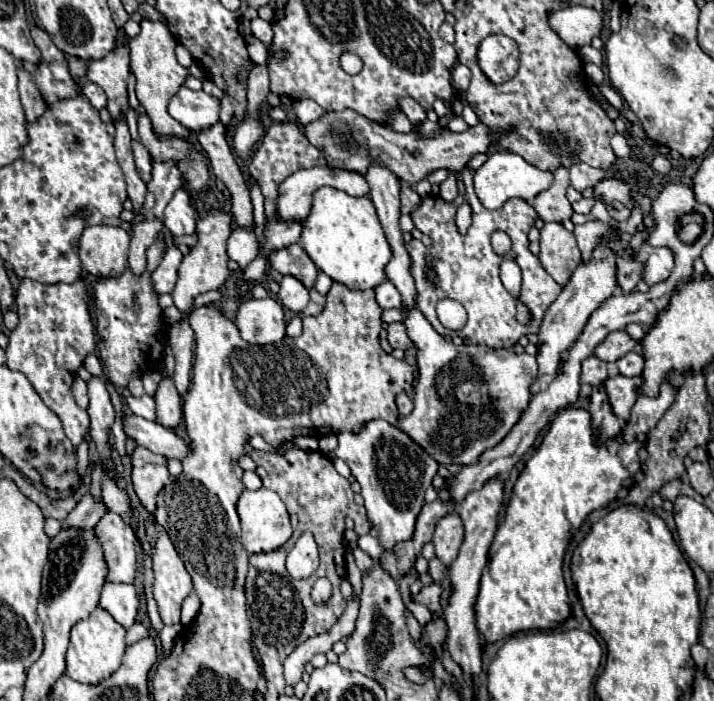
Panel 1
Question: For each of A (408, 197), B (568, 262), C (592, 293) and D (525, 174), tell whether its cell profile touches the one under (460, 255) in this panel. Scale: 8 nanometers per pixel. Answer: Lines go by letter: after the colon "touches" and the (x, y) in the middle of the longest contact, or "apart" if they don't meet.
A: touches (416, 208)
B: touches (548, 273)
C: touches (547, 308)
D: touches (495, 208)

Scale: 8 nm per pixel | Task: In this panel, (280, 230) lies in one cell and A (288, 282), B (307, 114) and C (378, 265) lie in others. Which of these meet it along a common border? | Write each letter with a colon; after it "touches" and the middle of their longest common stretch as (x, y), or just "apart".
A: apart
B: apart
C: touches (301, 231)

